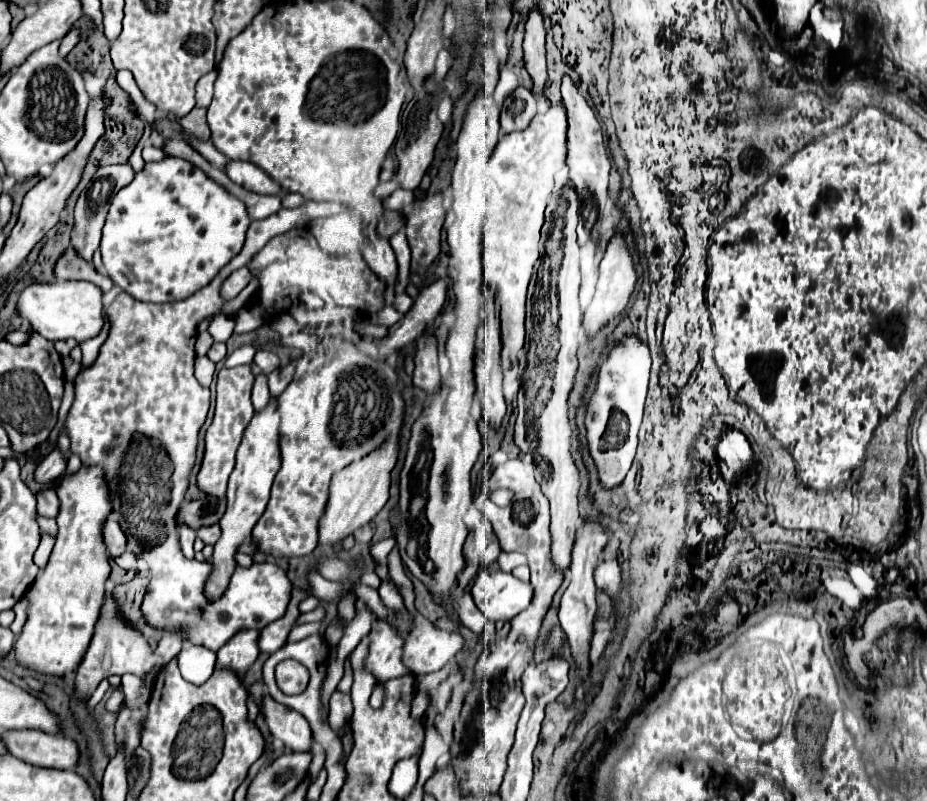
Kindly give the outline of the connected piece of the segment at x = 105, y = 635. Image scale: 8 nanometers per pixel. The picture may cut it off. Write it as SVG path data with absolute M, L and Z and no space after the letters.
M107 592L105 604L101 608L101 616L99 616L97 626L95 626L91 646L89 646L89 650L87 650L87 654L85 654L85 658L77 670L73 696L77 700L87 700L87 698L91 698L91 694L95 692L99 682L109 678L111 674L123 676L129 672L129 674L143 676L149 672L151 664L153 664L153 650L147 644L147 636L139 628L129 624L129 620L123 616L121 606L117 604L113 592Z

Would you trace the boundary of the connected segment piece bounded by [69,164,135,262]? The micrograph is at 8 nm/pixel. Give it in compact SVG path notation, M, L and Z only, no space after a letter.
M117 164L117 166L105 166L99 168L97 174L93 176L93 180L87 184L87 188L81 192L77 206L75 206L75 224L73 224L73 232L71 232L71 248L85 258L87 262L91 262L95 250L99 248L99 240L101 240L101 228L105 224L105 216L109 210L109 200L125 186L129 184L129 180L133 180L135 172L129 164Z

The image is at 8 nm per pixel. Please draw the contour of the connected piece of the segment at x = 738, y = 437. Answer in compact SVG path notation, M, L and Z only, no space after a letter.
M735 428L721 432L719 444L715 448L715 456L721 476L725 478L727 484L733 484L741 472L747 472L753 466L755 460L745 434L741 434Z

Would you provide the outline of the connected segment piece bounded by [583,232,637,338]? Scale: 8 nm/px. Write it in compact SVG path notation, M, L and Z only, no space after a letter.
M615 232L615 236L611 238L603 260L601 260L601 268L599 268L599 280L597 280L597 288L595 288L595 296L591 300L591 304L585 310L583 316L583 324L585 324L585 332L589 338L593 338L593 334L607 326L611 320L615 320L617 316L621 316L629 304L629 298L635 290L635 282L637 282L637 274L635 274L635 266L633 266L633 258L625 248L623 236L619 232Z

